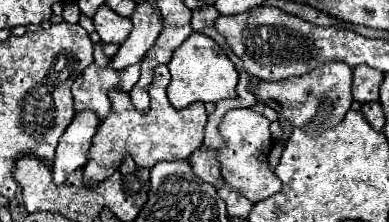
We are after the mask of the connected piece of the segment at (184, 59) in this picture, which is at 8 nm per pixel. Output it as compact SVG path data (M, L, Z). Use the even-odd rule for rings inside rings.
M192 32L180 48L174 50L172 60L168 64L172 80L168 84L168 98L174 108L186 108L192 102L218 102L224 98L236 98L238 72L226 52L208 36L200 32Z

